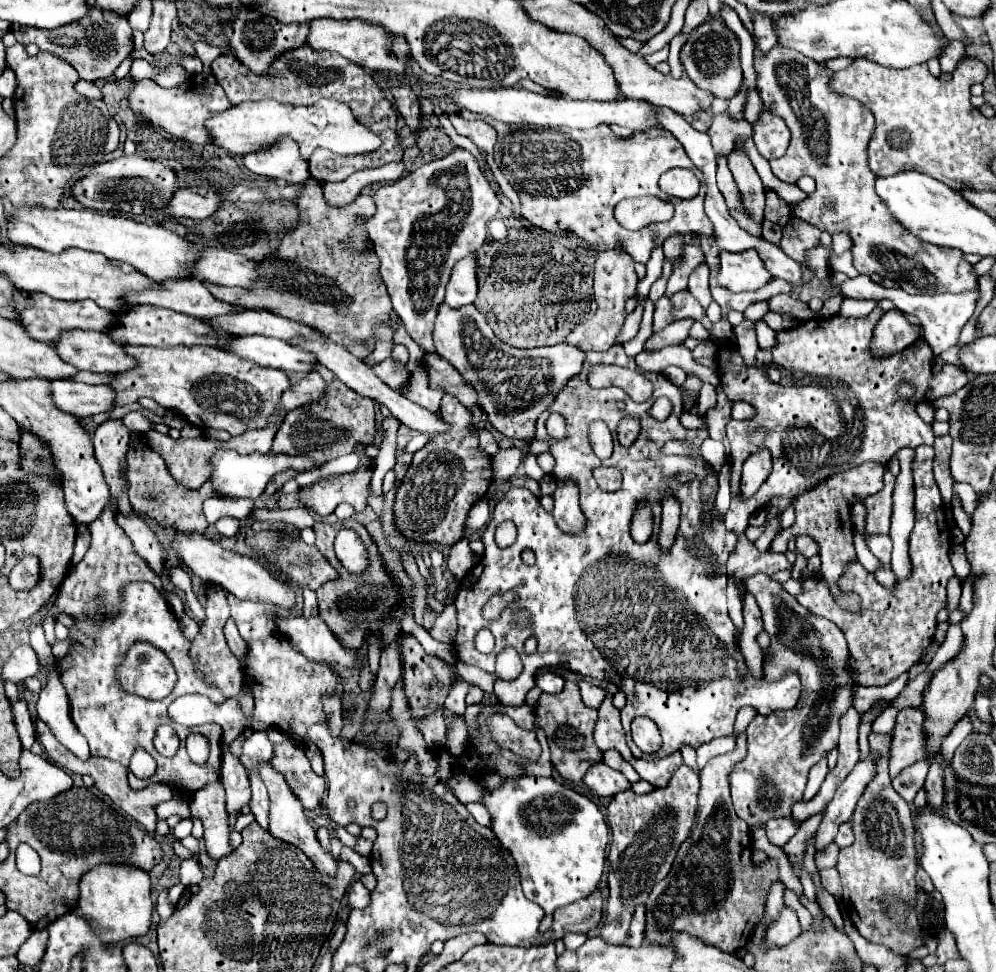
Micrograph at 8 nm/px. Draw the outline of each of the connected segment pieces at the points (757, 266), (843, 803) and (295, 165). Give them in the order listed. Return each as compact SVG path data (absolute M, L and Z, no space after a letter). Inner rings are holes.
M754 247L740 253L720 253L718 283L722 287L730 291L756 291L772 279Z
M870 753L868 759L856 763L856 767L848 775L848 779L840 785L840 789L836 789L832 803L828 803L824 817L820 821L820 827L816 831L816 841L814 841L816 851L826 849L826 845L830 845L834 841L838 827L842 823L850 821L854 807L856 807L856 801L860 799L866 785L870 783L872 773L876 773L876 767L874 767L874 755Z
M282 139L272 149L244 155L244 165L256 175L286 179L288 183L302 183L310 177L308 163L300 159L296 143L288 143L288 139Z

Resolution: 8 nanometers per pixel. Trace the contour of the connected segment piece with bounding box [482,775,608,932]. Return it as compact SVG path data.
M530 775L506 777L500 787L484 791L482 805L490 813L496 839L516 861L524 895L544 909L539 931L546 932L554 909L588 897L600 883L608 845L608 825L600 809L552 777Z

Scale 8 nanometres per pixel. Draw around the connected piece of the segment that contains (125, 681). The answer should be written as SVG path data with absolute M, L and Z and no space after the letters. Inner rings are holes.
M138 641L128 649L124 661L118 665L116 679L124 691L160 701L170 695L176 685L176 671L164 651Z

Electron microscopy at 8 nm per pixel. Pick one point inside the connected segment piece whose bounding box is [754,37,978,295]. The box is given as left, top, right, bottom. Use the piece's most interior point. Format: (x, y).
(830, 133)

